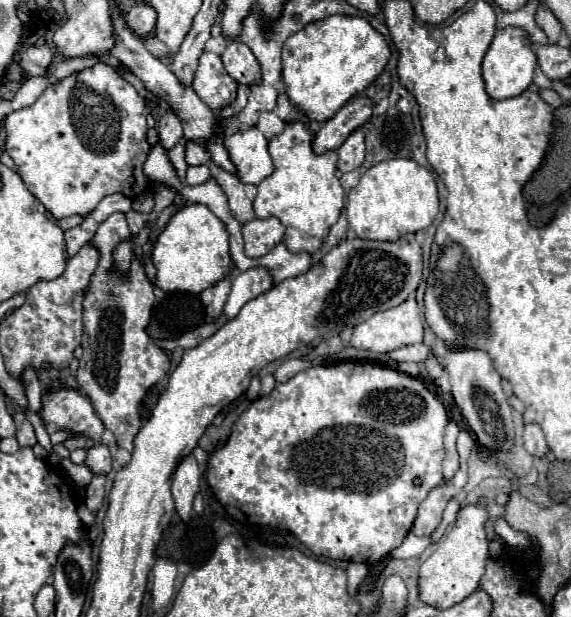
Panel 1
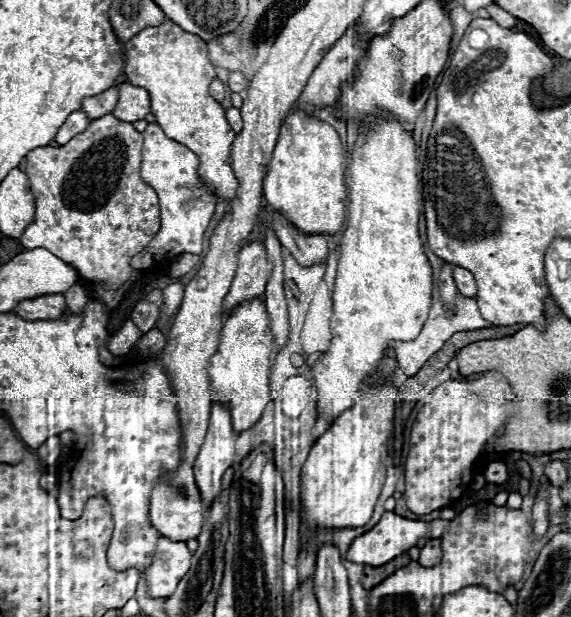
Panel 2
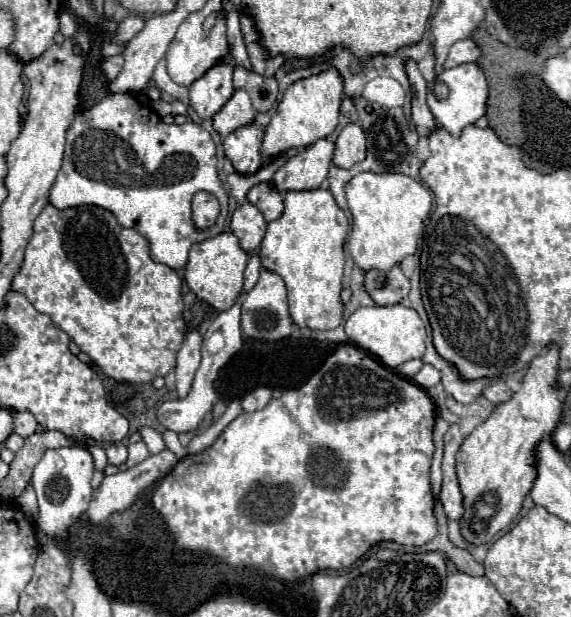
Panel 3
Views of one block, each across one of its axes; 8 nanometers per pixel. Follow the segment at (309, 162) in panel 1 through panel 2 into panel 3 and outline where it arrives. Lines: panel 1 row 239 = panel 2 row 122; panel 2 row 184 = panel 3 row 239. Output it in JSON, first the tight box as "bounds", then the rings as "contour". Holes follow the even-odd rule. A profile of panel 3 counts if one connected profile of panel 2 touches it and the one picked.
{"bounds":[260,190,348,330],"contour":[[[306,190],[306,192],[286,192],[284,196],[284,214],[268,224],[266,236],[260,246],[262,266],[268,272],[278,274],[288,290],[288,308],[292,322],[298,328],[310,330],[330,330],[336,328],[344,318],[344,304],[340,298],[342,292],[342,270],[344,270],[344,242],[348,234],[348,218],[338,208],[330,190]]]}

